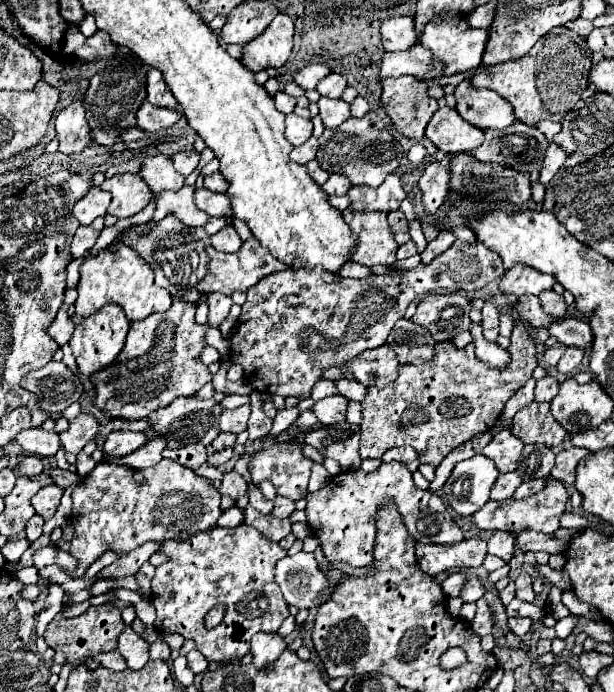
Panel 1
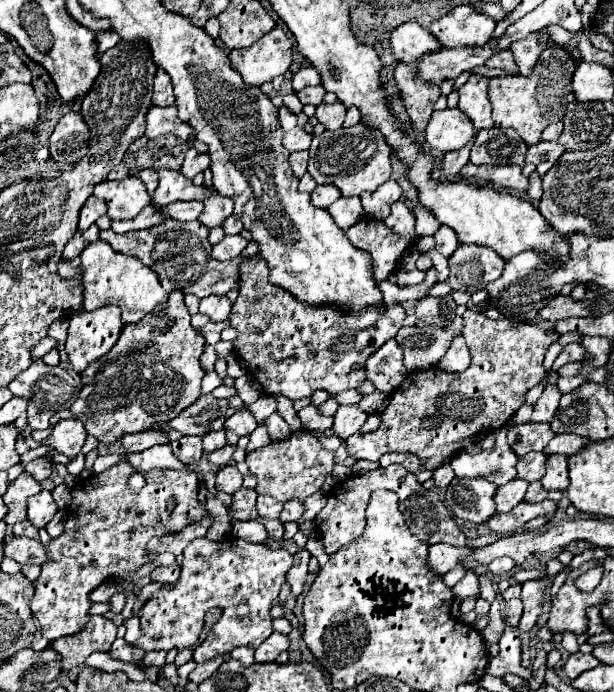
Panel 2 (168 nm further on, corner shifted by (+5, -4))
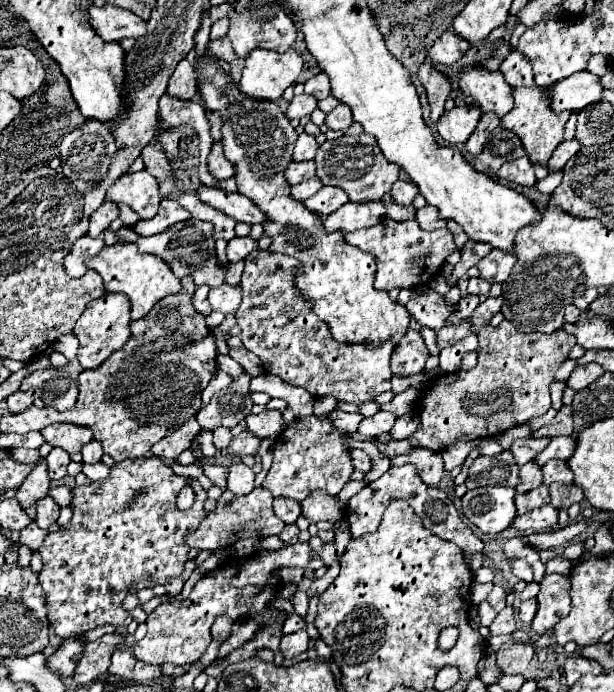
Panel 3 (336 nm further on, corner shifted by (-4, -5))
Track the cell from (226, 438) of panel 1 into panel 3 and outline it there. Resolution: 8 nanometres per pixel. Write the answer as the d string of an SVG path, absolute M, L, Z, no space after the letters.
M218 427L218 429L214 431L214 445L216 445L216 449L228 447L230 439L232 439L232 433L230 433L228 427Z

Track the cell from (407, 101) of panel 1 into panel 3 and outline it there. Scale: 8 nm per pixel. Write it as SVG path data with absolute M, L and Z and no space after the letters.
M426 61L420 71L418 71L418 79L422 81L422 85L426 87L426 93L428 93L428 103L430 103L430 119L436 123L440 119L440 115L444 113L444 103L452 91L450 87L450 81L432 67L430 61Z

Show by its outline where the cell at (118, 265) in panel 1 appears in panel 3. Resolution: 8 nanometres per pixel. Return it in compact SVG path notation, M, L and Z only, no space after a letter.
M116 243L104 247L96 257L86 261L88 269L94 269L104 279L104 289L110 293L126 293L132 303L132 319L142 319L162 297L176 293L180 289L180 279L172 273L166 261L156 255L140 253L132 243Z

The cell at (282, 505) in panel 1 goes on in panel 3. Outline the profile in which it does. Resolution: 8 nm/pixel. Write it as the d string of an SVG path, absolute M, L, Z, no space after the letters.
M312 491L304 501L302 501L302 515L310 523L318 521L330 521L336 523L344 515L344 505L338 501L338 497L332 497L324 491Z

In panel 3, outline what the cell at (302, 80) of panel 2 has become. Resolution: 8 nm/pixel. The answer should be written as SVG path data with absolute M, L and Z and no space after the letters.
M320 73L316 77L312 77L310 81L304 83L304 91L312 97L316 97L318 101L320 99L326 99L330 95L330 79L326 73Z

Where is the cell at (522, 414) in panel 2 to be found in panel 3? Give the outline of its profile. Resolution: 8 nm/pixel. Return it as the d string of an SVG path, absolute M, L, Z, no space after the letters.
M552 381L550 385L550 395L552 395L552 407L554 409L560 409L562 407L562 395L564 395L564 389L566 389L566 381Z

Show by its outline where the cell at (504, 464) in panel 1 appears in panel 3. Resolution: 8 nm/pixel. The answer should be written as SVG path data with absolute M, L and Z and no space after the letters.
M502 451L500 455L494 457L480 455L478 459L472 461L468 469L466 487L476 489L488 485L506 485L506 487L518 485L518 465L510 451Z

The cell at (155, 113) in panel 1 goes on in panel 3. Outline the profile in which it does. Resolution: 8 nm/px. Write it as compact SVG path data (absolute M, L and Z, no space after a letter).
M164 93L164 97L160 97L160 129L176 129L188 123L198 131L200 155L208 157L214 141L210 137L210 123L200 99L184 101Z

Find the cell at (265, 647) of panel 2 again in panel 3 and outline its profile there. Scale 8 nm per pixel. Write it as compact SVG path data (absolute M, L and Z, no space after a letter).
M306 627L296 631L296 633L290 633L290 635L284 635L282 637L282 643L280 643L280 651L284 653L286 659L294 659L298 657L300 653L308 651L308 643L310 643L310 637L306 633Z

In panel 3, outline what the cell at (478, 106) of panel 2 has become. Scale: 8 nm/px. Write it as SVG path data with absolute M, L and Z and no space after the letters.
M484 65L464 67L458 73L458 89L472 97L472 101L484 111L492 111L498 117L504 117L512 107L512 87L504 81L500 71L488 71Z

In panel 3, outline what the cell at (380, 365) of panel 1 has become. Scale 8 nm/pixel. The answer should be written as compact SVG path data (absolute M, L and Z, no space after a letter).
M410 329L392 353L392 361L390 361L392 373L402 375L402 377L422 373L428 357L430 357L430 353L424 345L424 339L422 339L420 331Z

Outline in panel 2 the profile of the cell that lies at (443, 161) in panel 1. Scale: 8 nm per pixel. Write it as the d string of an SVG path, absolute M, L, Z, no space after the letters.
M471 140L469 144L465 144L463 148L445 154L443 164L441 164L441 172L443 172L443 176L453 178L453 176L459 174L459 170L469 162L469 150L471 150L471 144L473 144L473 140Z

